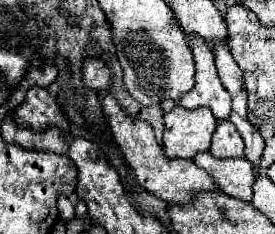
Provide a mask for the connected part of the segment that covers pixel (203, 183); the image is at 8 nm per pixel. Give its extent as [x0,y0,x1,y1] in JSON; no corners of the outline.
[101,94,219,204]

